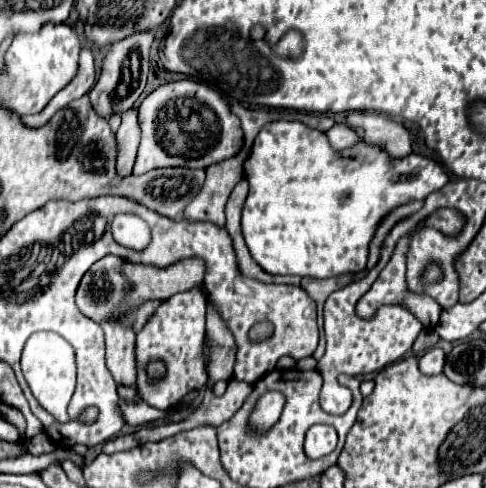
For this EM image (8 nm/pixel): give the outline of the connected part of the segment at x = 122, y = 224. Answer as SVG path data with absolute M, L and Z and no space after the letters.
M117 215L111 225L113 239L127 249L143 251L151 243L149 225L145 225L137 215Z

